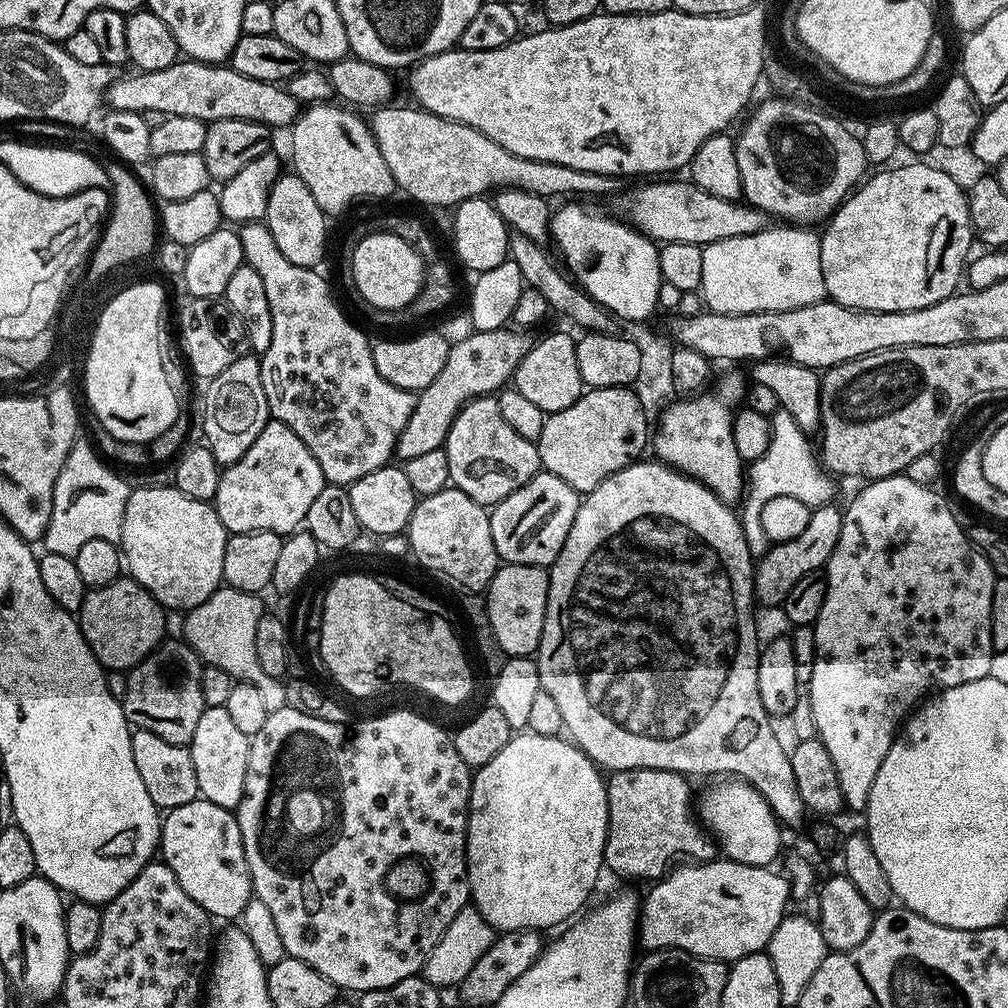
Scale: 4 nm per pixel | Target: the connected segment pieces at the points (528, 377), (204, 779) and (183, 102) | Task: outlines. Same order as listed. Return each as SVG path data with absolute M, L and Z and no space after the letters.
M552 332L549 336L542 337L537 344L535 341L518 362L514 387L546 414L566 410L566 406L574 406L574 402L578 402L578 398L586 391L582 374L578 374L576 340L564 332Z
M205 707L202 718L198 718L198 730L194 730L190 745L194 770L198 773L198 790L203 799L214 802L214 806L233 810L240 805L246 786L249 743L249 736L238 730L237 724L230 719L230 714L226 714L224 707Z
M180 58L166 66L166 70L136 70L133 73L133 76L121 75L108 88L106 100L113 109L141 114L160 112L161 117L181 116L205 122L238 118L266 124L269 129L276 130L287 129L302 108L287 87L246 78L246 74L238 74L238 70L224 64L203 64L201 60Z

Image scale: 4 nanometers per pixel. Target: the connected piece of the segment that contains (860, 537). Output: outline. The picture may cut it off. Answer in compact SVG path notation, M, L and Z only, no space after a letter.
M906 474L899 476L883 476L881 480L873 480L865 483L865 488L849 502L848 508L843 509L844 521L842 522L842 534L838 534L838 546L834 546L834 554L830 554L826 565L826 575L828 577L828 589L826 590L826 598L822 602L822 610L818 614L814 625L816 634L816 660L812 664L812 676L806 681L806 694L810 698L810 710L814 710L814 726L816 727L816 735L822 742L822 746L826 746L830 759L834 762L834 770L838 774L838 786L842 786L842 798L844 799L844 808L847 811L863 813L867 809L870 802L870 786L874 786L874 777L878 774L878 769L882 767L882 761L886 758L886 750L890 750L892 741L901 727L902 721L921 703L925 694L931 693L933 690L943 690L953 688L954 686L962 686L966 682L974 682L981 680L991 674L991 660L994 655L992 646L992 599L994 598L994 586L998 579L995 572L992 571L990 562L971 544L968 540L968 533L956 521L956 516L952 513L952 508L939 496L935 491L935 487L927 484L919 484L918 482L910 482L910 478Z

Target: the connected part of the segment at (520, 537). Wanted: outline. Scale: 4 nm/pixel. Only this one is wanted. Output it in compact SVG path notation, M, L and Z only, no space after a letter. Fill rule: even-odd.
M543 470L526 486L514 490L490 512L490 534L494 534L497 557L506 564L525 564L547 569L556 561L570 526L580 509L581 493L574 491L562 478Z

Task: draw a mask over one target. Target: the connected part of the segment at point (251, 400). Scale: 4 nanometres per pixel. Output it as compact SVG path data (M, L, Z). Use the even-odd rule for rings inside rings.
M239 355L234 362L207 383L204 396L204 432L206 443L221 467L233 464L253 445L271 417L262 387L260 359L257 355Z

